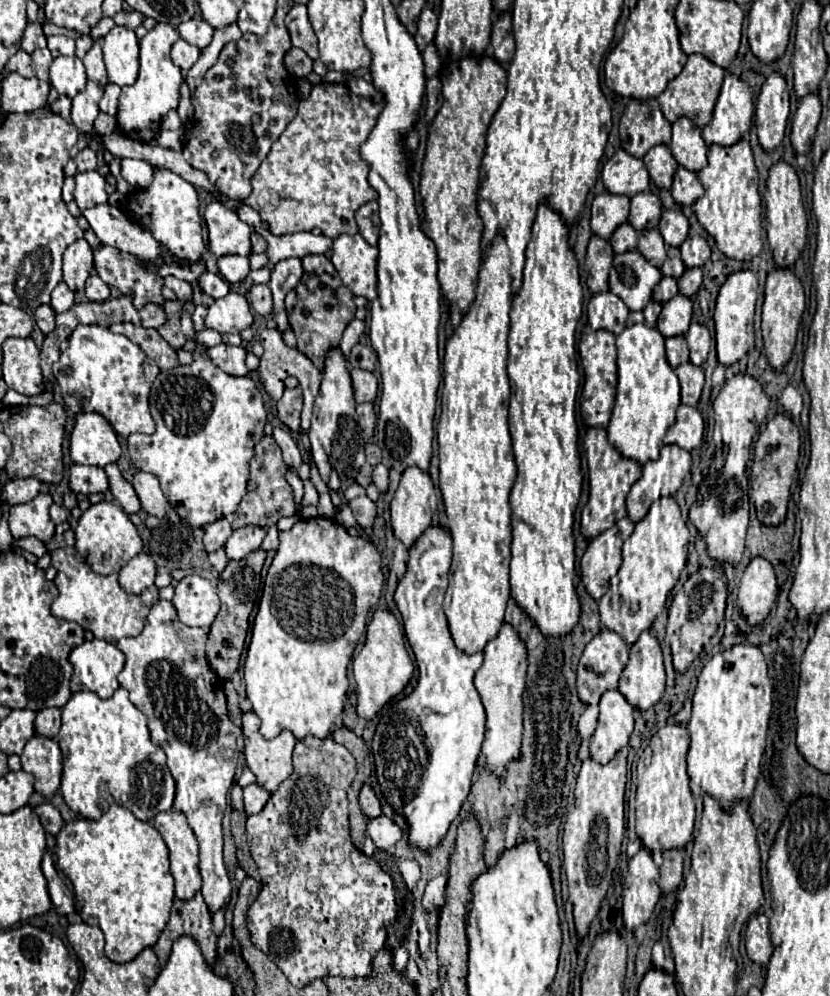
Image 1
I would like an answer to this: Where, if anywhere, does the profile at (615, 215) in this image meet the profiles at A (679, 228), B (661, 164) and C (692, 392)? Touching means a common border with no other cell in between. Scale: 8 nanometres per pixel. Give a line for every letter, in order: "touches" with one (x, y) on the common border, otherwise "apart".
A: apart
B: apart
C: apart

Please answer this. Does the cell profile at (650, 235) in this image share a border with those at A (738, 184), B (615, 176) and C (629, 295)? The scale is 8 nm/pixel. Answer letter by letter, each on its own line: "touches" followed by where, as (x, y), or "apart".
A: apart
B: apart
C: touches (647, 260)

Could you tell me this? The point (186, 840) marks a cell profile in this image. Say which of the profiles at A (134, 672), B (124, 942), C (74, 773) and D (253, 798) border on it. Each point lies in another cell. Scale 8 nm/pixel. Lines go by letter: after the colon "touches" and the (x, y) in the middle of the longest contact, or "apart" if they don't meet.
A: touches (197, 844)
B: touches (168, 856)
C: touches (161, 812)
D: apart

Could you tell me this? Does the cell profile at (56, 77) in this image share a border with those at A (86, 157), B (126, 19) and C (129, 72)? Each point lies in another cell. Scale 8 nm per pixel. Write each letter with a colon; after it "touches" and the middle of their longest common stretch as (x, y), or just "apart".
A: apart
B: apart
C: apart

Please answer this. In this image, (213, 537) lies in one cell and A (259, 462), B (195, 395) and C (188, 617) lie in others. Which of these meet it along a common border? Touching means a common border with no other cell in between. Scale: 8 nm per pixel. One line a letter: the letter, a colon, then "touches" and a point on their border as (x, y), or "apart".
A: touches (229, 523)
B: touches (214, 522)
C: apart

